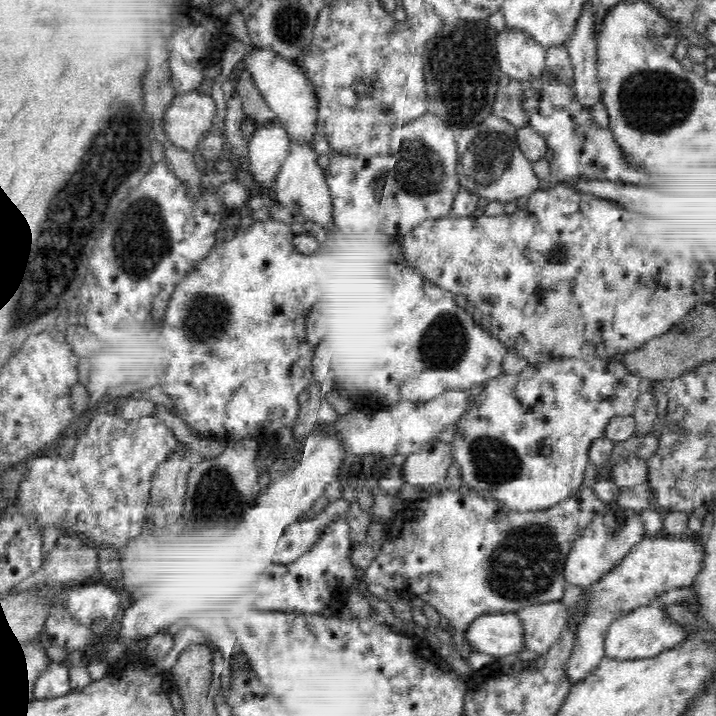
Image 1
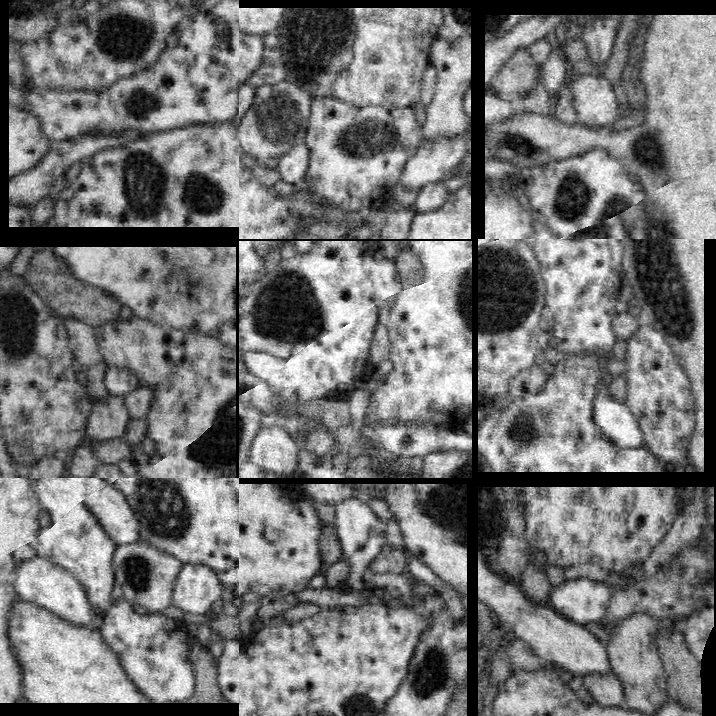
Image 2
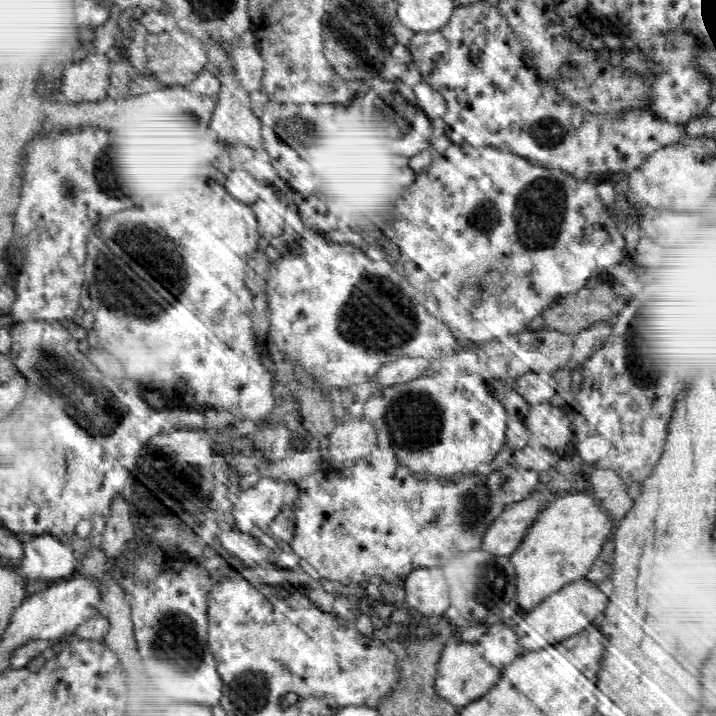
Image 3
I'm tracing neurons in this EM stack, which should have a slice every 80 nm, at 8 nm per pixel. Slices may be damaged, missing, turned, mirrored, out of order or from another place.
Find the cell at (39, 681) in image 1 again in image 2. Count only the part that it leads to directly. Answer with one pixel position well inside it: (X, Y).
(604, 687)

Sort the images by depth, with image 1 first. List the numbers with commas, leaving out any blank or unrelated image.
1, 2, 3

